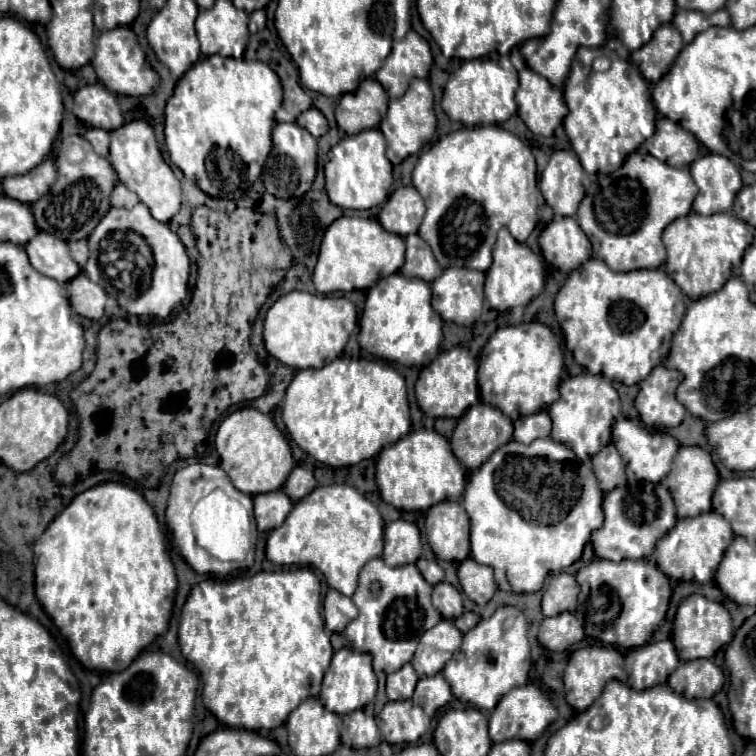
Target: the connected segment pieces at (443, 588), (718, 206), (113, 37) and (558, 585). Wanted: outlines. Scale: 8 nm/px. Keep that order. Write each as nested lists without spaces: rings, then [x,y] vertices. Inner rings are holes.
[[[439,582],[433,586],[433,604],[447,620],[455,620],[463,614],[463,598],[449,582]]]
[[[707,154],[691,164],[691,176],[699,188],[693,210],[709,216],[711,212],[727,212],[741,188],[739,168],[721,154]]]
[[[119,26],[115,30],[101,32],[97,38],[97,44],[95,44],[95,56],[93,56],[91,64],[93,64],[99,80],[107,86],[107,90],[111,90],[115,94],[141,96],[141,94],[149,94],[159,84],[159,76],[147,64],[145,52],[141,50],[137,36],[133,34],[133,30],[129,26]]]
[[[557,574],[551,578],[545,594],[543,594],[543,614],[557,616],[561,612],[575,612],[577,608],[579,584],[571,574]]]

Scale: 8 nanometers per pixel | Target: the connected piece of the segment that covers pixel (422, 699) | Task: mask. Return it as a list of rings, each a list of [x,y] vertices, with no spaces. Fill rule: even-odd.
[[[443,674],[435,676],[425,676],[417,682],[415,694],[413,694],[413,704],[419,704],[427,716],[433,716],[441,706],[445,706],[451,700],[451,688],[443,680]]]

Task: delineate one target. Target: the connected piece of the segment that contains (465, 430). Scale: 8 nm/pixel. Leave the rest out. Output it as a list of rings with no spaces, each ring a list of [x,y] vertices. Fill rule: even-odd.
[[[475,404],[471,406],[457,422],[453,436],[451,436],[451,448],[457,456],[457,460],[467,466],[467,468],[479,468],[489,456],[491,452],[495,452],[495,448],[501,448],[503,444],[507,444],[513,436],[513,422],[495,406],[491,404]]]

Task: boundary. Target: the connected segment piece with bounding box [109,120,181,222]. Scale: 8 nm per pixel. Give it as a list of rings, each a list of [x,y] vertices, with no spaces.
[[[133,120],[123,128],[111,132],[111,148],[109,162],[113,164],[119,180],[131,188],[139,200],[151,210],[153,218],[159,222],[169,222],[181,206],[181,184],[175,178],[169,164],[163,160],[153,128],[143,120]]]

